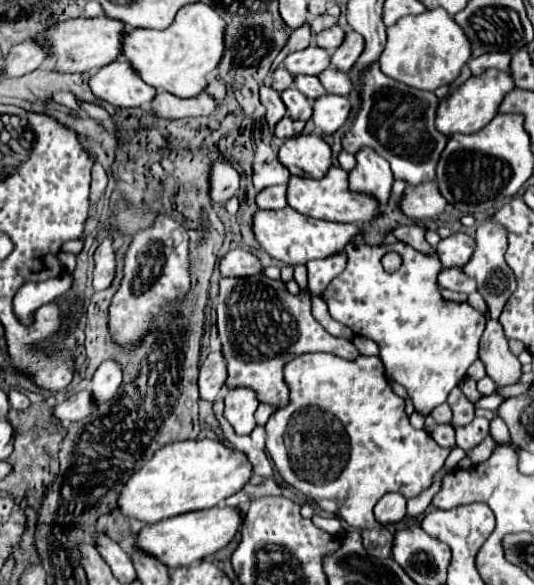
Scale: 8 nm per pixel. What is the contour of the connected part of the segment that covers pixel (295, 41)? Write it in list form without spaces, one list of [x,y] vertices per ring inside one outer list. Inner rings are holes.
[[[300,27],[300,29],[296,29],[296,31],[290,35],[286,47],[280,51],[280,55],[276,57],[276,61],[272,63],[272,71],[284,61],[286,55],[290,55],[290,53],[294,53],[294,51],[300,51],[300,49],[306,49],[306,47],[312,43],[310,37],[312,37],[312,33],[310,33],[308,27]]]

